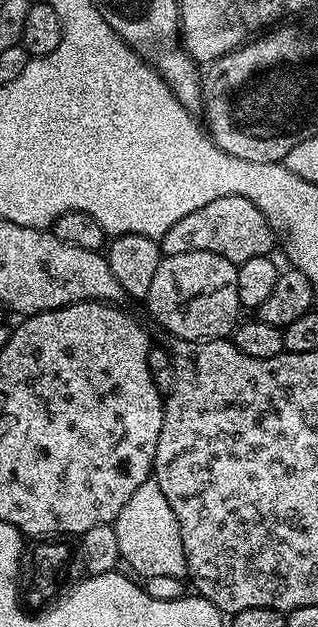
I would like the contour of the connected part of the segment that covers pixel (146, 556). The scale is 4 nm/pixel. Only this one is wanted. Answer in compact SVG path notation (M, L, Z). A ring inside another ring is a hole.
M150 478L147 482L143 482L143 486L139 486L139 490L131 494L131 498L127 498L127 506L119 510L112 526L118 538L120 559L125 564L129 563L130 573L138 572L138 574L133 574L141 578L159 574L180 577L186 575L183 538L179 530L179 522L167 498L163 498L163 490L159 490L156 480Z

